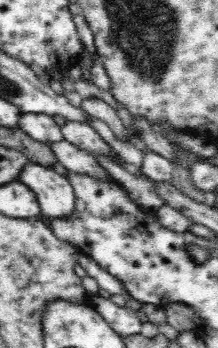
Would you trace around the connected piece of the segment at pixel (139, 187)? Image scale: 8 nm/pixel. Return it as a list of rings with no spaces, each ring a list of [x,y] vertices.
[[[97,157],[97,161],[103,165],[104,169],[109,171],[111,177],[117,180],[118,185],[137,207],[147,211],[154,211],[162,206],[162,201],[155,197],[151,191],[149,178],[137,176],[121,167],[121,165],[117,165],[117,163],[109,161],[109,159],[103,159],[103,157]]]

